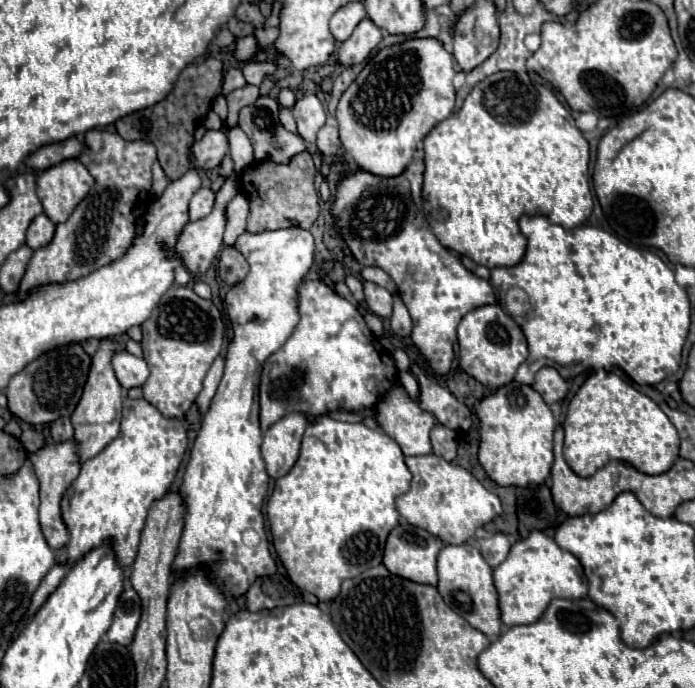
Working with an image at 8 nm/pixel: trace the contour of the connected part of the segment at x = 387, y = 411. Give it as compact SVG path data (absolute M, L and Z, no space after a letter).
M396 385L388 397L380 399L376 403L374 411L376 411L374 417L376 417L378 425L382 427L382 431L400 445L404 455L428 455L428 453L432 453L432 445L430 445L430 437L428 435L430 435L430 429L434 427L436 419L434 419L432 413L422 411L418 407L418 403L414 403L408 397L408 393L404 391L402 385Z

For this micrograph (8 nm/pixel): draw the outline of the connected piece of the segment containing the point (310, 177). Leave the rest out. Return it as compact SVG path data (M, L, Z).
M302 151L292 159L292 163L272 163L272 159L264 159L260 163L248 165L240 171L238 183L242 193L250 201L250 215L248 215L248 233L262 233L270 229L286 229L292 227L296 221L298 227L310 229L312 223L318 217L318 191L314 187L316 167L312 161L312 155L308 151Z

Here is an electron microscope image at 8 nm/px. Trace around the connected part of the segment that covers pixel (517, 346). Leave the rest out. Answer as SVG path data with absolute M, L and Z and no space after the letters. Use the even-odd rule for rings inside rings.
M484 305L464 315L458 325L458 345L460 367L490 391L496 391L498 387L510 383L520 363L528 357L528 347L522 329L508 313L504 313L500 305Z

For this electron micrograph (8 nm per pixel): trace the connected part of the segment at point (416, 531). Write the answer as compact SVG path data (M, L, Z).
M400 519L398 525L388 535L388 541L386 541L386 547L384 547L384 565L394 575L400 575L400 577L410 579L414 583L436 585L438 583L436 557L438 557L442 547L444 547L444 543L436 535L428 533L426 529L410 525L406 519Z

